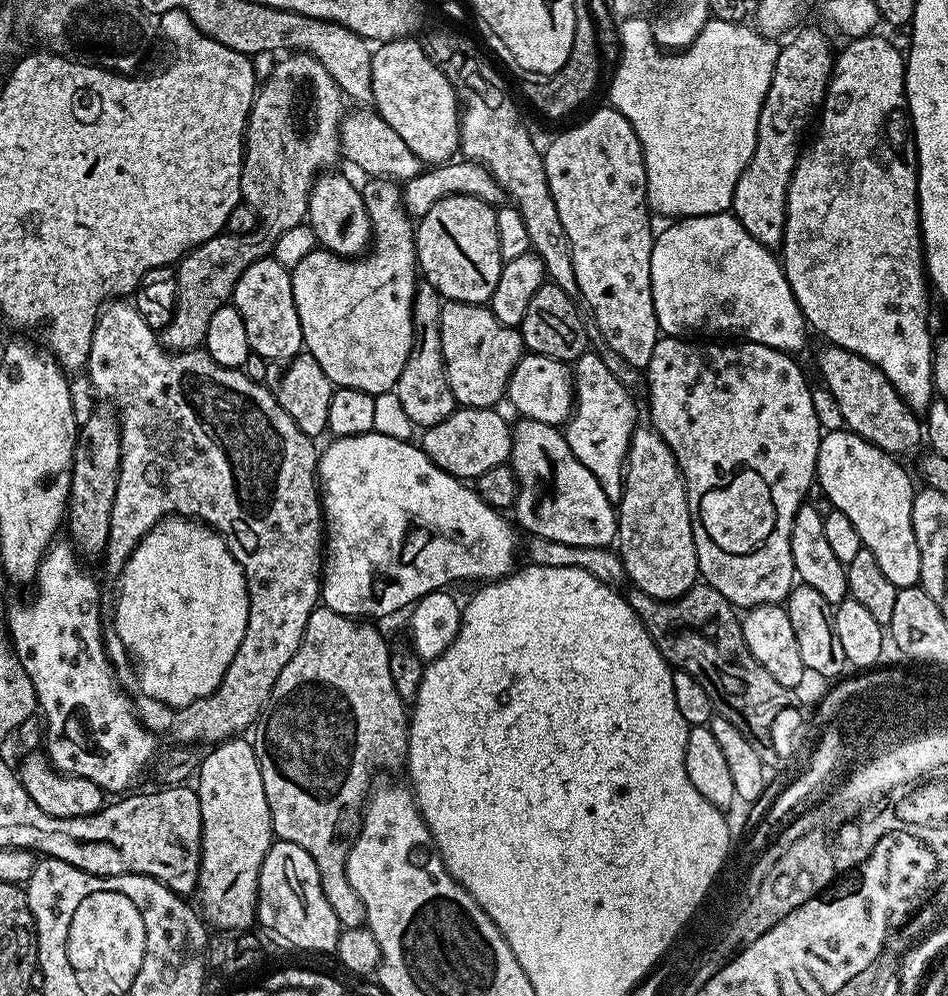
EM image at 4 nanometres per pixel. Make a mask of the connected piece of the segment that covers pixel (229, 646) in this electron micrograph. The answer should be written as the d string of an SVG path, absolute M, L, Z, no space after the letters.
M165 516L141 538L138 546L129 554L126 566L121 570L115 588L116 609L112 612L112 620L116 623L115 639L124 645L124 649L128 651L128 655L132 658L139 691L158 702L170 705L171 708L190 706L190 702L206 698L211 692L216 691L230 666L230 662L234 662L234 654L238 654L238 646L242 644L242 638L246 634L246 622L248 621L248 587L246 586L244 571L234 558L234 554L230 554L230 550L221 538L220 533L215 528L210 528L207 524L202 524L200 521L187 516Z

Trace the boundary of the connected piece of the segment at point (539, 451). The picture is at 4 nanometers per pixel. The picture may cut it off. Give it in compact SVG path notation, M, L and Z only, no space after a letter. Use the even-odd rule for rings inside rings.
M523 418L517 421L512 428L510 457L510 467L520 484L515 523L542 540L566 542L566 546L609 547L617 539L617 509L606 498L598 478L574 458L567 435L554 424Z

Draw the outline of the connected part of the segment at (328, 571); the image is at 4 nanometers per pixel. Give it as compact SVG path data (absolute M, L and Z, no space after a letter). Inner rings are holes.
M373 430L367 432L366 434L358 434L357 436L338 436L329 439L329 444L322 448L322 451L318 456L318 487L320 490L320 495L322 497L322 527L326 533L326 547L322 552L322 579L320 582L320 598L323 607L334 610L338 614L343 616L350 616L353 618L376 618L372 616L392 616L395 612L400 612L407 609L409 606L416 603L417 600L422 599L424 596L429 596L432 592L439 592L441 590L447 589L448 584L452 584L455 580L480 580L476 582L491 582L494 580L500 580L504 576L511 576L514 569L517 567L518 561L516 561L516 532L518 533L518 528L511 519L508 520L503 511L499 508L491 508L486 501L476 493L475 487L469 486L465 481L461 480L459 476L452 476L446 470L442 470L437 466L434 461L425 454L423 448L420 447L419 443L412 442L412 444L407 444L404 440L399 440L396 436L387 436L386 433L380 432L381 430Z

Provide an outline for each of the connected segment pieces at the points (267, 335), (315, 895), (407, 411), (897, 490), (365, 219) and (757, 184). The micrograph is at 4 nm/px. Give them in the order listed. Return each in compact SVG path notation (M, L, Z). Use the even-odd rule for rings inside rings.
M274 259L254 262L238 278L236 289L232 291L231 303L242 314L246 322L248 347L264 360L287 362L301 355L304 348L302 326L298 322L298 310L294 306L292 293L292 273Z
M276 840L269 846L262 862L262 870L258 874L256 918L259 927L273 932L292 948L328 954L336 951L342 925L334 910L330 910L326 894L322 894L322 882L318 866L314 866L314 858L310 858L302 846L294 846L294 842Z
M420 282L412 294L412 345L410 358L398 374L394 397L400 403L404 416L420 430L434 426L456 411L458 405L446 378L442 358L442 310L446 301L433 284Z
M847 430L825 431L820 438L815 483L837 512L846 514L854 530L858 530L861 545L874 554L882 574L894 582L897 590L914 588L920 583L922 558L914 538L912 498L914 487L908 472L895 456L866 442Z
M328 170L316 177L308 199L306 220L316 231L319 247L349 258L359 258L369 251L372 223L364 205L364 193L359 187L355 188L340 170Z
M816 28L797 31L791 37L793 40L780 48L774 66L774 78L770 78L770 90L760 111L754 154L746 170L742 170L738 186L734 186L731 215L735 216L739 224L746 226L755 240L770 249L775 249L784 239L788 183L802 155L800 139L804 136L808 119L811 116L813 119L823 105L824 95L828 93L828 80L832 76L834 48L832 52L827 38L822 34L824 32Z

